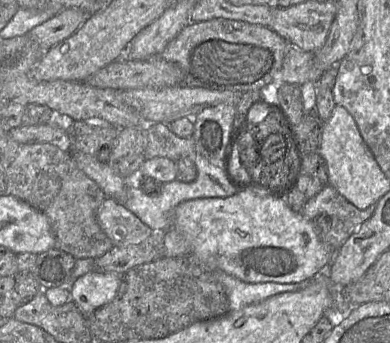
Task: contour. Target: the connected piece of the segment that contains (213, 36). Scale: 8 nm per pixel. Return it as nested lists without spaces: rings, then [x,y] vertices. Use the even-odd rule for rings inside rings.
[[[214,18],[187,25],[166,46],[159,57],[179,66],[183,74],[180,86],[234,92],[260,91],[276,78],[276,74],[282,68],[289,46],[292,45],[269,27],[231,19]]]

